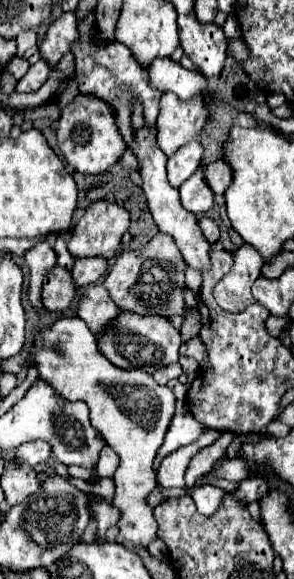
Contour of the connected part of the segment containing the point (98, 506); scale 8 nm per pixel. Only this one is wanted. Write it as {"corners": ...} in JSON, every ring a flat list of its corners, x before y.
{"corners":[[88,494,92,496,92,502,90,502,90,512,92,512,92,520,98,524,96,528,96,542,106,542,106,532,110,526,114,526,120,518,120,514,114,510,112,504,100,500,96,502,94,500,94,494]]}

